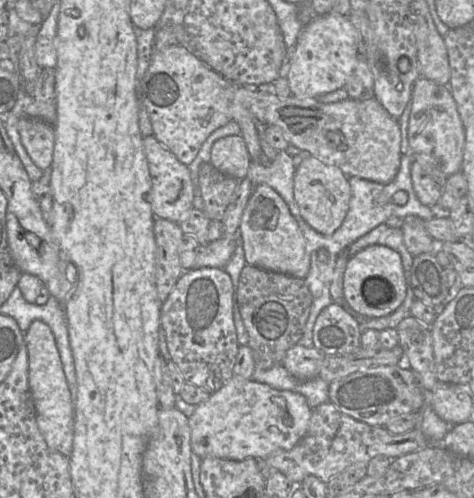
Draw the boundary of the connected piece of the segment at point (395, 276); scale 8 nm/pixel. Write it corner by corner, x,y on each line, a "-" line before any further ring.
372,245
352,256
343,277
344,296
351,308
367,317
384,317
396,311
406,297
404,270
400,255
383,245

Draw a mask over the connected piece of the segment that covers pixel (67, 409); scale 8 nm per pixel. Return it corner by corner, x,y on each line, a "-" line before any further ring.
35,320
24,333
24,341
29,360
29,388
39,431
51,450
70,456
74,439
73,404
55,337
47,324

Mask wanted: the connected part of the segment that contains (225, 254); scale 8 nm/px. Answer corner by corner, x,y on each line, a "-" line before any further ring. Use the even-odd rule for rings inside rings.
222,235
222,237
214,242
209,242
200,248
194,261
193,269
224,269
225,265
230,261
238,244
241,244
238,235

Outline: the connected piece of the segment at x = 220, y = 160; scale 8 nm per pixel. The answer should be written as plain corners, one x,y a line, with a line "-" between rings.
241,135
226,136
214,142
209,161
220,172
242,180
247,177
251,158

